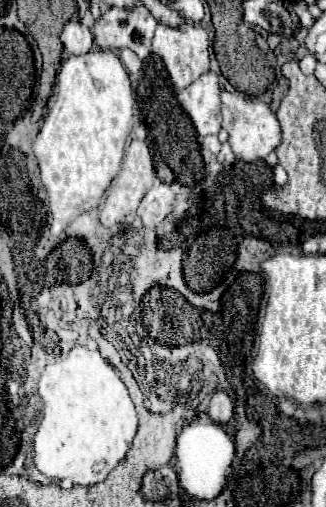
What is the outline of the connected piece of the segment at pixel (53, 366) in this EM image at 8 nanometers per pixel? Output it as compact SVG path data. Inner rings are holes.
M77 344L69 354L59 358L49 354L35 356L29 362L27 374L41 374L37 384L41 402L35 402L39 404L39 430L33 438L33 464L37 472L49 476L51 484L65 483L66 489L105 480L125 458L137 432L135 406L115 368L97 348Z

